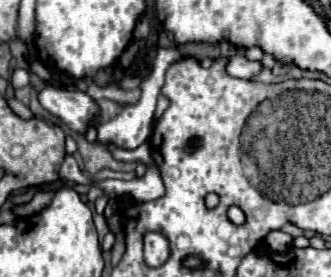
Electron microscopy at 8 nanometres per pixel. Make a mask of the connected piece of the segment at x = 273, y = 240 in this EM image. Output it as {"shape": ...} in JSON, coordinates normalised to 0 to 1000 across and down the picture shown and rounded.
{"shape":[[[816,834],[798,863],[798,884],[828,913],[864,913],[882,892],[882,856],[858,834]]]}

